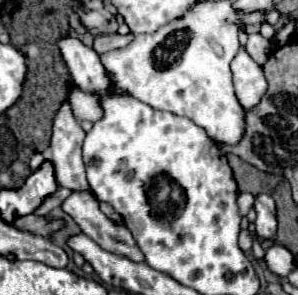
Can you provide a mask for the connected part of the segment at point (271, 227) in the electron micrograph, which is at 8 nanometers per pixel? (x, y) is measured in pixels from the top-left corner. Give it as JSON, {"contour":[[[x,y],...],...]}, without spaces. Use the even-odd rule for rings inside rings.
{"contour":[[[266,193],[258,195],[254,201],[256,211],[256,231],[262,239],[276,235],[276,205],[274,199]]]}

